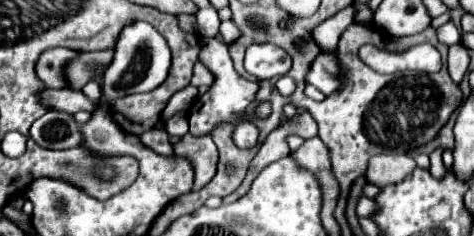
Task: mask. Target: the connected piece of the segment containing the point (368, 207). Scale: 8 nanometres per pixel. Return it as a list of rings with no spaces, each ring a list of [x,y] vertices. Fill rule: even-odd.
[[[369,197],[359,199],[359,205],[357,205],[357,215],[359,217],[371,217],[375,211],[377,211],[375,199],[369,199]]]

